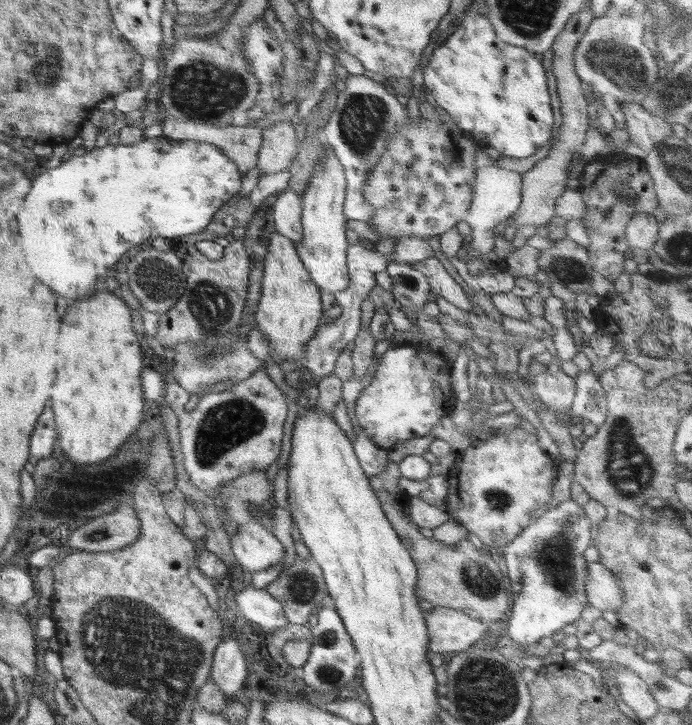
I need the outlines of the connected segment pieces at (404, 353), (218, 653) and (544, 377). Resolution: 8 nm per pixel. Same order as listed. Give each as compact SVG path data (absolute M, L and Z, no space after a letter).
M399 344L379 358L371 384L356 402L356 420L368 438L382 449L427 436L442 418L450 414L457 398L450 383L451 362L442 352L424 352L421 346Z
M228 622L227 632L222 644L218 644L214 652L214 658L211 664L212 682L218 686L218 690L222 690L225 700L230 700L240 690L245 688L246 670L245 656L238 648L238 642L234 638L230 638L230 624Z
M556 361L535 373L534 392L552 411L570 413L576 393L575 379L566 375Z

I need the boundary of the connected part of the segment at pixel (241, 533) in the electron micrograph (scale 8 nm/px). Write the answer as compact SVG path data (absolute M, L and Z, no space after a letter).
M258 522L238 526L238 533L231 539L230 548L239 564L239 570L250 573L266 570L278 564L285 555L284 546Z

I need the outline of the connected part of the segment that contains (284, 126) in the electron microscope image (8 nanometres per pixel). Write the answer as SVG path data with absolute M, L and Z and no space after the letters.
M272 119L262 134L257 166L262 175L288 169L297 153L298 138L290 121Z

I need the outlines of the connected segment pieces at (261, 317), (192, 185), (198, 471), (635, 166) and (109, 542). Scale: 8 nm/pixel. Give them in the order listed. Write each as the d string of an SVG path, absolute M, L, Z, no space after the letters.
M275 233L263 262L261 297L256 311L257 329L266 334L269 348L282 360L297 362L304 354L306 342L317 331L318 320L322 316L321 289L312 282L306 272L295 244L286 236Z
M152 137L144 138L140 143L123 145L106 145L104 147L94 147L82 156L74 156L68 160L61 162L58 168L54 170L46 170L42 172L36 180L34 180L34 192L30 192L30 196L26 196L26 204L20 206L18 210L18 232L22 232L22 244L26 244L26 262L30 266L30 270L34 272L34 276L38 276L38 280L48 286L56 296L62 296L68 302L76 302L76 300L88 300L92 298L98 290L96 280L102 274L111 273L111 268L119 262L121 256L134 246L140 246L146 240L152 241L153 238L176 238L188 236L192 233L199 233L206 228L218 209L233 198L240 191L241 176L237 169L236 163L230 160L217 146L206 142L198 142L194 140L174 140L168 137Z
M258 369L224 392L203 394L194 410L178 412L182 463L205 499L216 498L222 483L253 470L266 470L279 458L287 411L284 394L265 370Z
M614 154L597 157L586 163L579 182L577 190L588 206L581 220L590 240L587 248L590 262L598 274L613 282L624 273L624 260L628 249L625 230L630 218L640 212L652 214L659 207L652 177L646 170L644 159Z
M122 505L116 510L82 524L68 540L72 550L110 552L130 546L140 538L140 519L133 507Z

